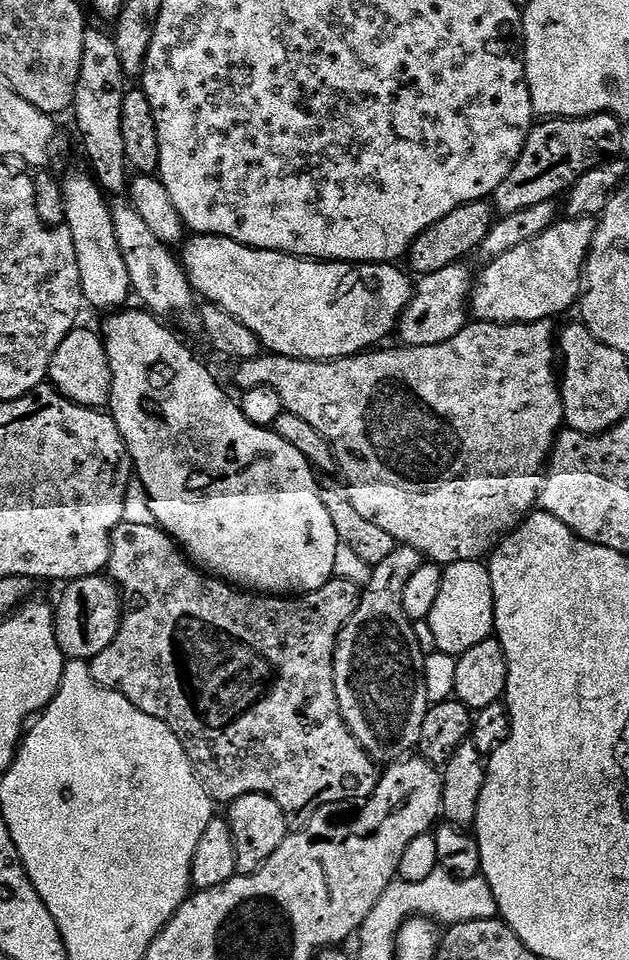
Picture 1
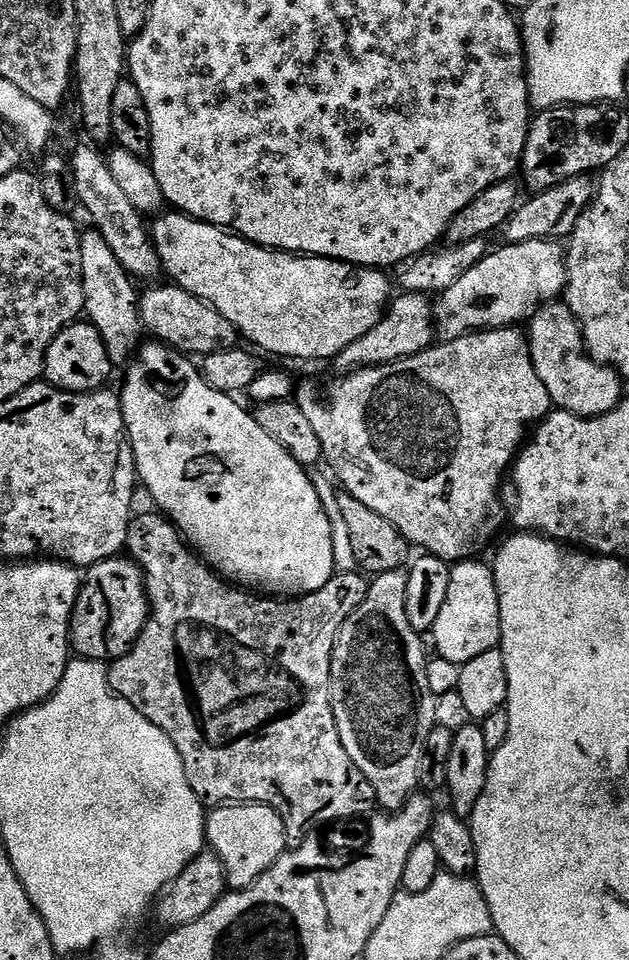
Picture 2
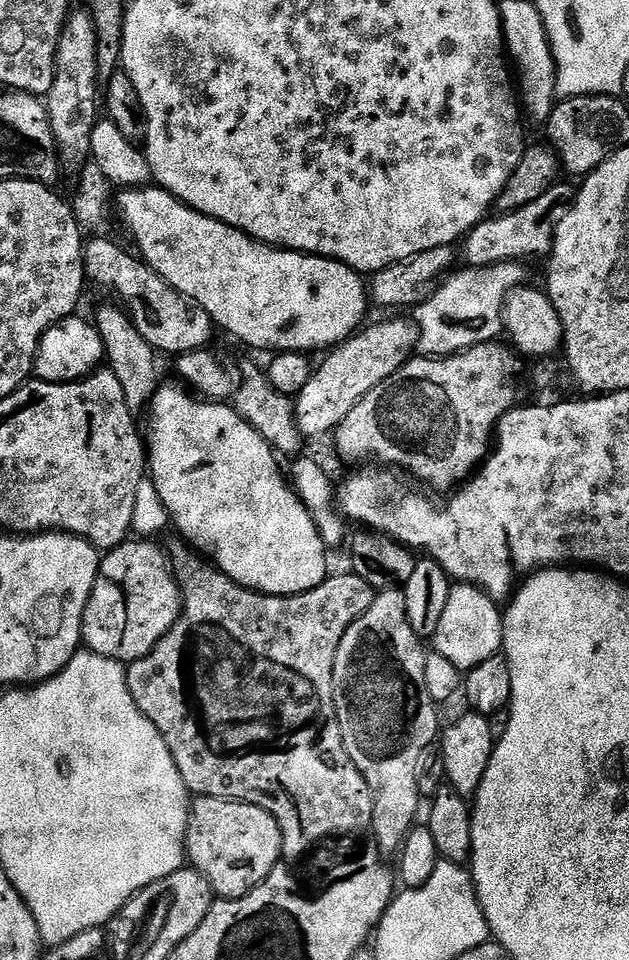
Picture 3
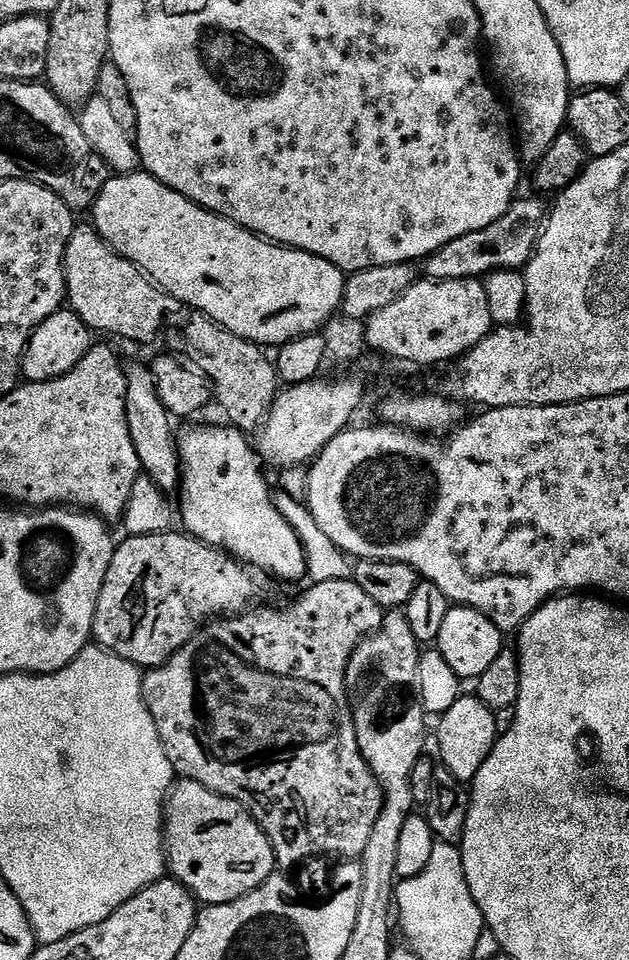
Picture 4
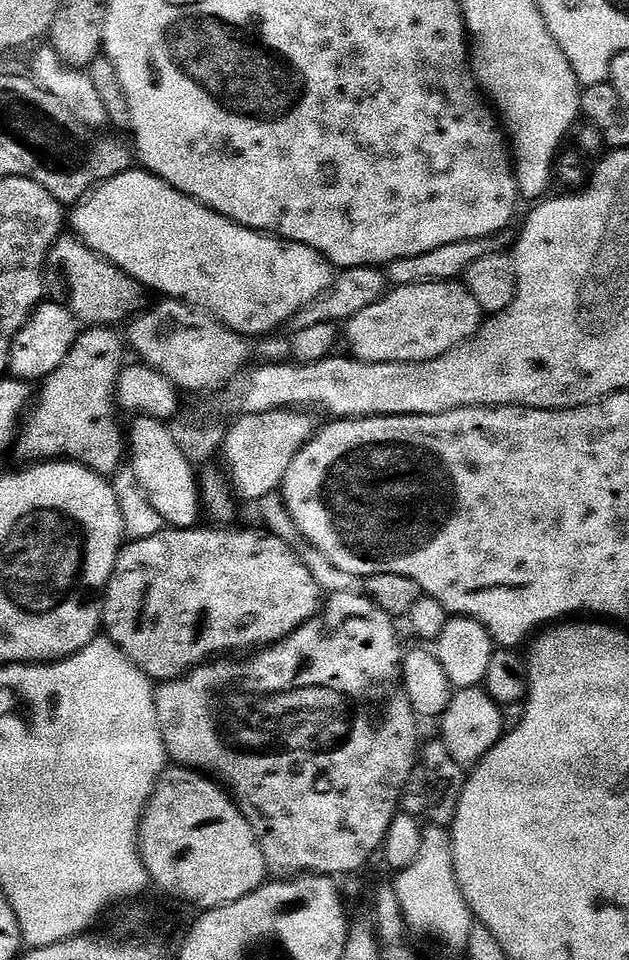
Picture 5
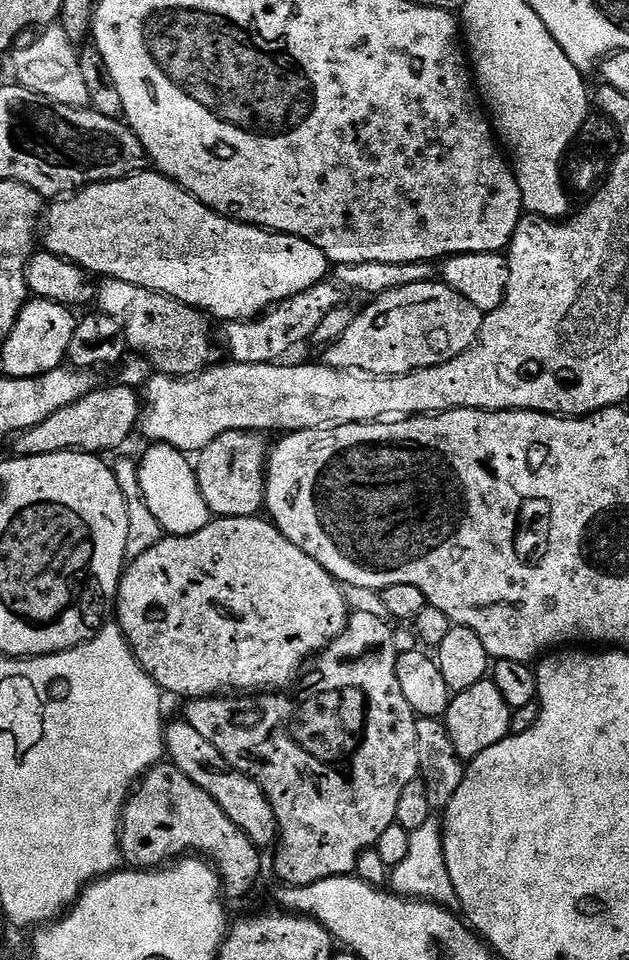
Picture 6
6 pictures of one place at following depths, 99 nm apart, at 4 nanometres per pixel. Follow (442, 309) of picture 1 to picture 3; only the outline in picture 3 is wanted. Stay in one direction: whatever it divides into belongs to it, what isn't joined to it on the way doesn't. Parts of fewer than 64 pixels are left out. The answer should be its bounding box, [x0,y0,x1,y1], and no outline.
[294,319,418,437]

